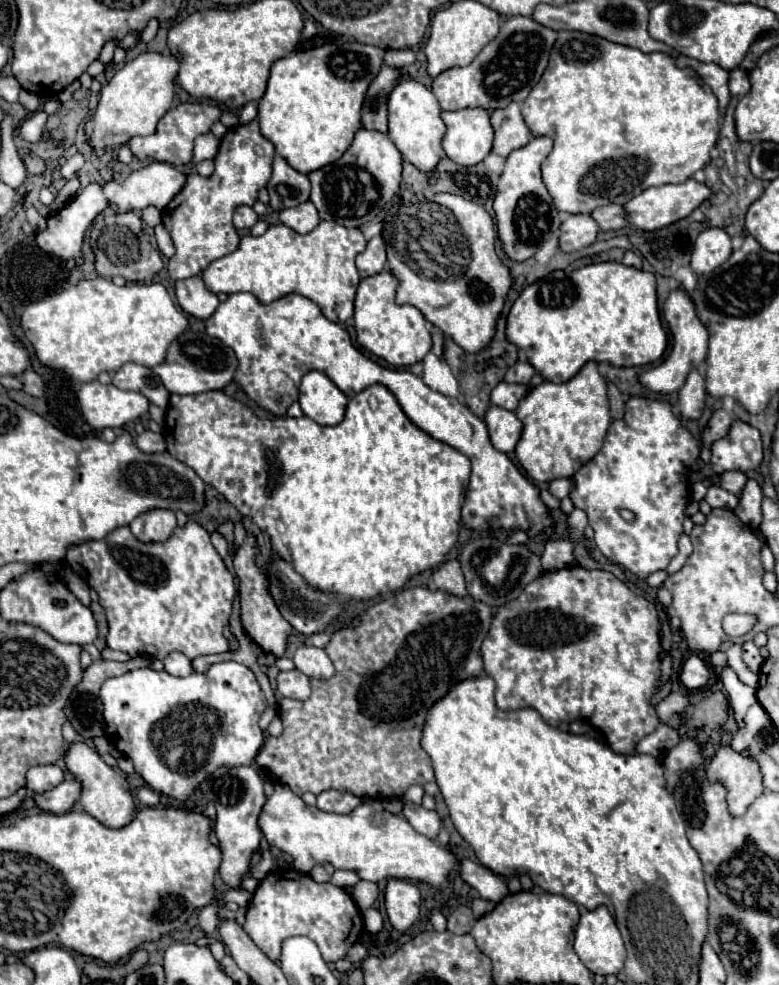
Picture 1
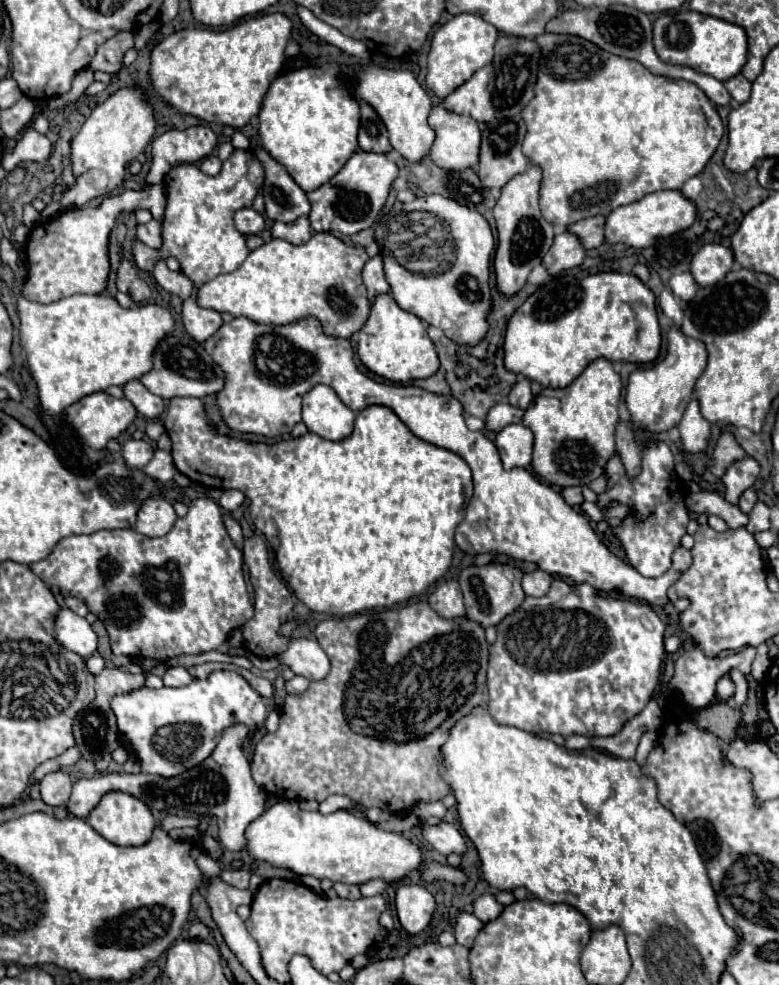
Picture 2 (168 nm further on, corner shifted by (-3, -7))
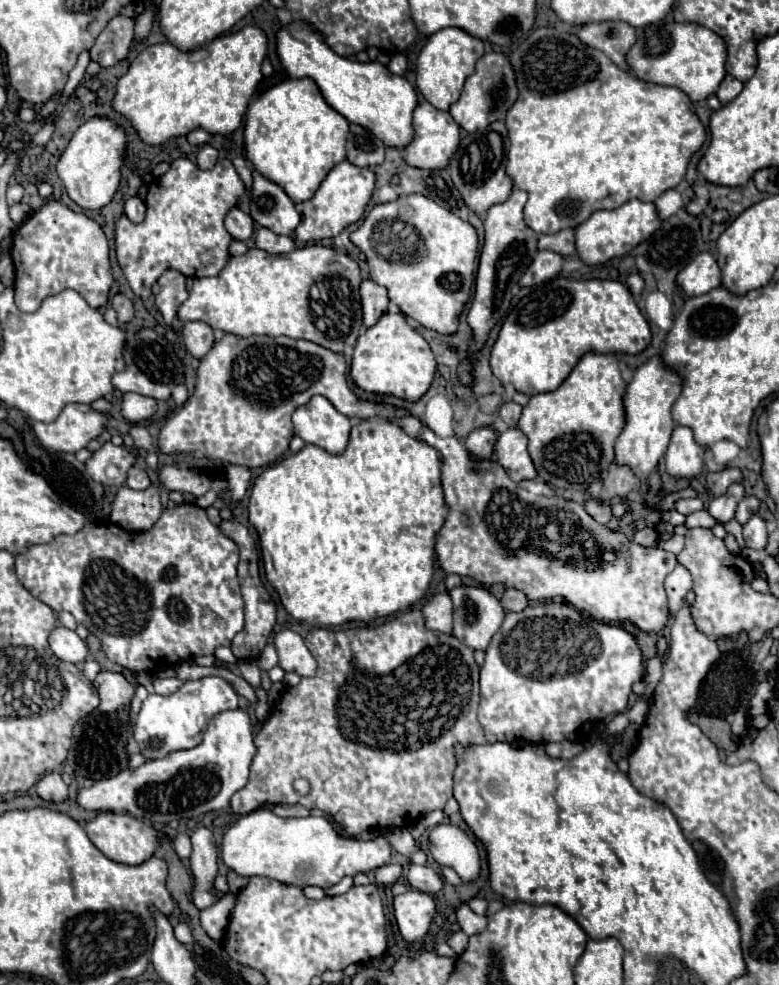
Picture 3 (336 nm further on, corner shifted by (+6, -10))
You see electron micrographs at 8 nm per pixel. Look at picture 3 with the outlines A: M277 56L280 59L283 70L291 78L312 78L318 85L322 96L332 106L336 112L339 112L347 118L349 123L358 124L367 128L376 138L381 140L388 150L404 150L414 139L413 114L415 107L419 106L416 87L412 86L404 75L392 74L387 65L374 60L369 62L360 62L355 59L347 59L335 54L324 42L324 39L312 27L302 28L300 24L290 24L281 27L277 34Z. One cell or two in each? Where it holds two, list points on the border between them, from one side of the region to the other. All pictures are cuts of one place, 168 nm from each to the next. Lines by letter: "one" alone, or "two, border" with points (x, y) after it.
A: one

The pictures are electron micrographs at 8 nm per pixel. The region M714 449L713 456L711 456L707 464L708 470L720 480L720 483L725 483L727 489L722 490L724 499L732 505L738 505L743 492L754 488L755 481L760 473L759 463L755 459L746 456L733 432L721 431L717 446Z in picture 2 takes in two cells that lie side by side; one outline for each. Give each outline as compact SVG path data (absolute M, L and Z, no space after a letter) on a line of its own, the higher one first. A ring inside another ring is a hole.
M721 431L713 456L708 461L708 470L719 480L723 478L729 466L746 458L744 449L735 433Z
M748 456L730 465L723 478L720 479L720 483L725 483L725 487L727 487L725 491L722 490L724 499L732 505L738 505L743 492L754 488L759 473L759 463Z

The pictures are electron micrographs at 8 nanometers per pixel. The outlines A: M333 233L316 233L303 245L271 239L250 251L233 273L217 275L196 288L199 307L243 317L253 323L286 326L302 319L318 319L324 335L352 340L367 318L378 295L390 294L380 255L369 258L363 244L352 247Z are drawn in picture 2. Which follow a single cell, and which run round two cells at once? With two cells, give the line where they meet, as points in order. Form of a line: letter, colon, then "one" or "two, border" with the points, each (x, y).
A: two, border (370, 258), (361, 269), (361, 280), (370, 303)

